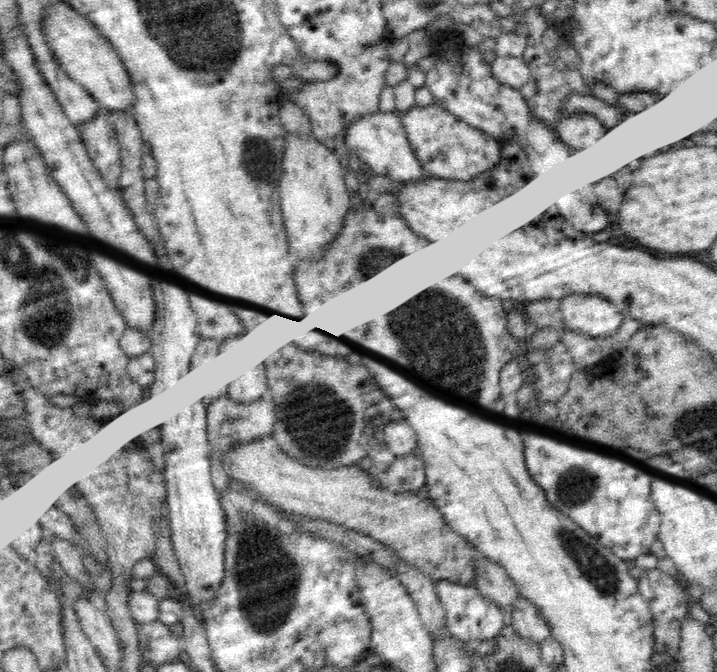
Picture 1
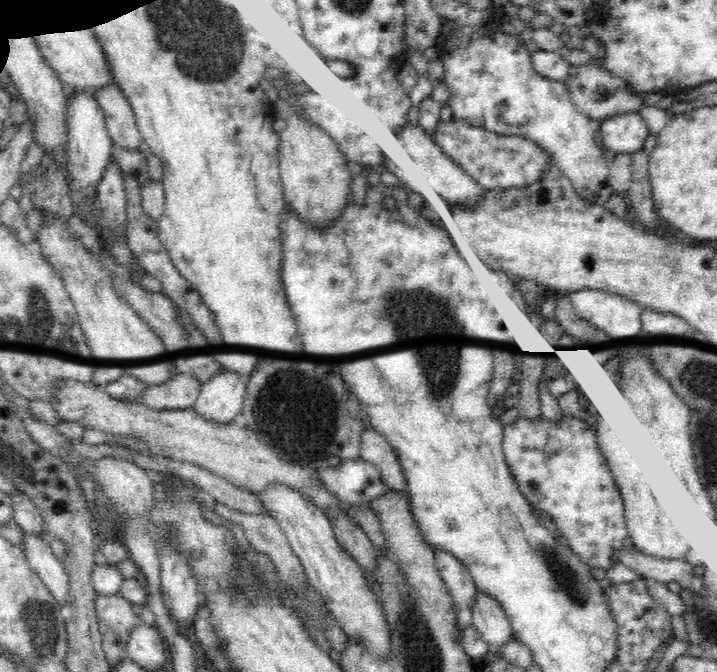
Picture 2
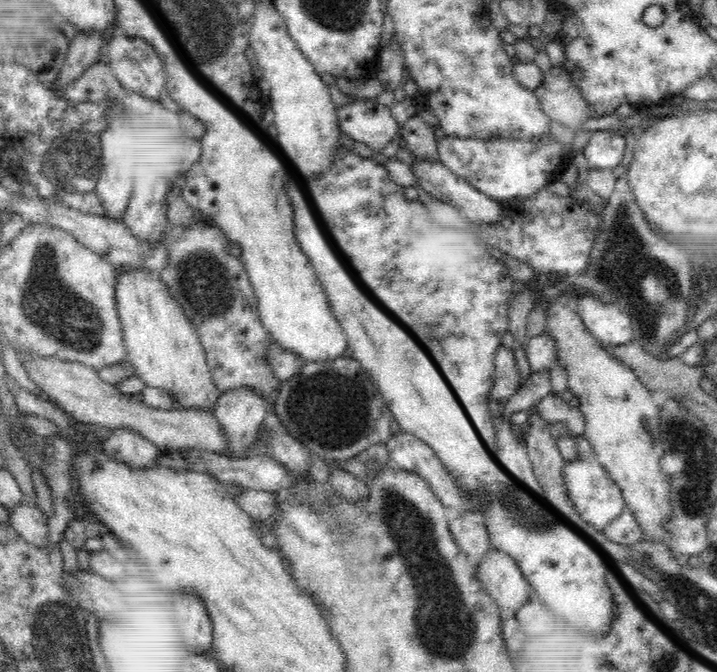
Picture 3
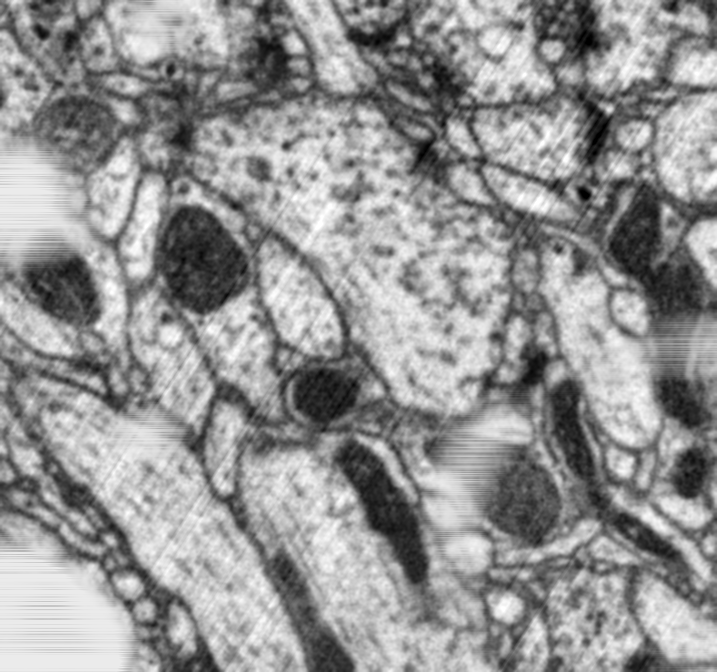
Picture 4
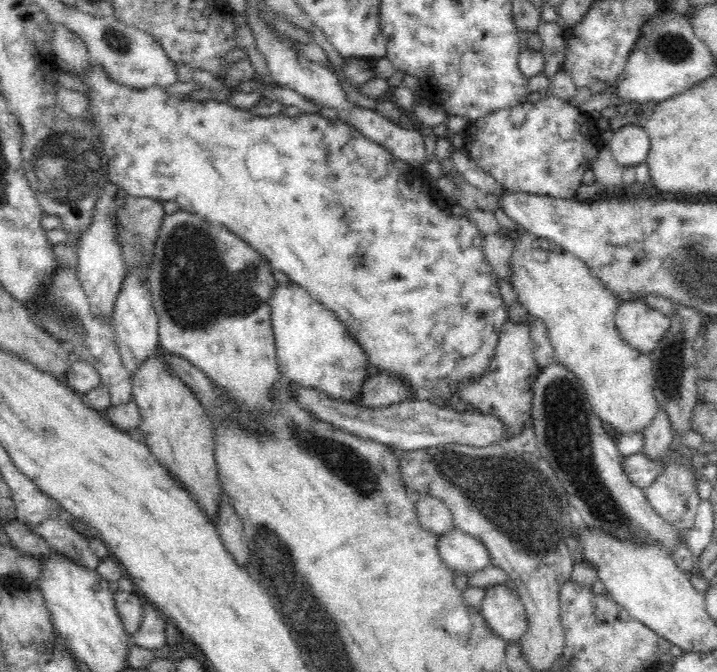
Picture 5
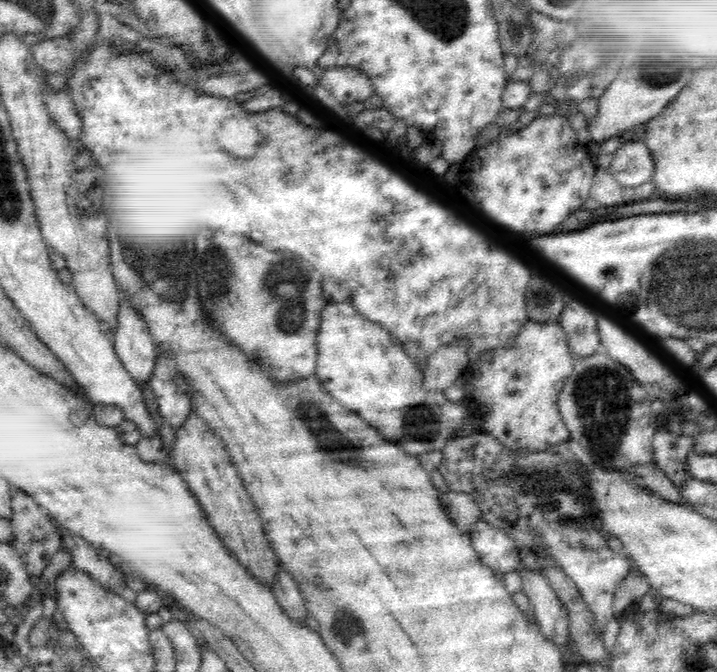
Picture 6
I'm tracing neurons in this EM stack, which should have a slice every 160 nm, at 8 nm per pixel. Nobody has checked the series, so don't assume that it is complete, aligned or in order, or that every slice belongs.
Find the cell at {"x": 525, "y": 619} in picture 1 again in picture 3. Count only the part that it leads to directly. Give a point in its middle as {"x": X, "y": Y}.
{"x": 501, "y": 577}

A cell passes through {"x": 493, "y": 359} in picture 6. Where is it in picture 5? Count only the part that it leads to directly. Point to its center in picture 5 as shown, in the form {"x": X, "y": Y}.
{"x": 505, "y": 391}

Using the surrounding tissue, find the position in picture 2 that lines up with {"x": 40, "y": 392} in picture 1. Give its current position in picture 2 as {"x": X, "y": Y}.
{"x": 29, "y": 410}

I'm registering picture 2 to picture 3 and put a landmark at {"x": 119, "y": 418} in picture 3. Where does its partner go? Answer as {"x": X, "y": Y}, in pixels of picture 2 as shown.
{"x": 102, "y": 419}

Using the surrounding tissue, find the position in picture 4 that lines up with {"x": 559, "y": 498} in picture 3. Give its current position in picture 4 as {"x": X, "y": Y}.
{"x": 565, "y": 476}

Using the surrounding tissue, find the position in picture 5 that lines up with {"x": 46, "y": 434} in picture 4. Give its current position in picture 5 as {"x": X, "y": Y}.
{"x": 50, "y": 472}

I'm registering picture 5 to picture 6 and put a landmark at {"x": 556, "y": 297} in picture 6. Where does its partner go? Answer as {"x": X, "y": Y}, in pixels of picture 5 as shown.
{"x": 516, "y": 305}

